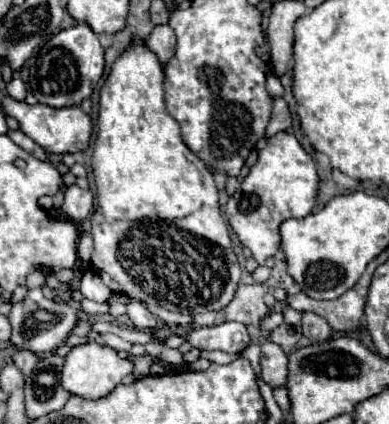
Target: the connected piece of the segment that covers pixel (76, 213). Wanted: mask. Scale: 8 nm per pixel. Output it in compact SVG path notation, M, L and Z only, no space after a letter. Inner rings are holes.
M69 185L65 191L65 201L61 205L63 213L69 215L75 223L81 223L93 209L93 193L77 185Z

